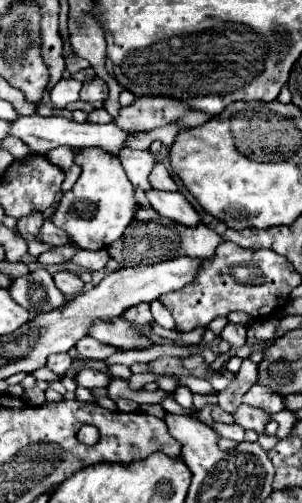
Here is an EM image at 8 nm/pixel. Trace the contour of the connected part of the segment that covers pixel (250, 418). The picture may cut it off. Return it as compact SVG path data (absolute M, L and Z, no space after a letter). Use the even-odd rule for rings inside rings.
M241 405L235 413L233 413L233 419L237 425L241 425L243 429L251 429L255 433L263 433L265 431L265 421L267 421L269 413L261 411L261 409L253 409L249 405Z

